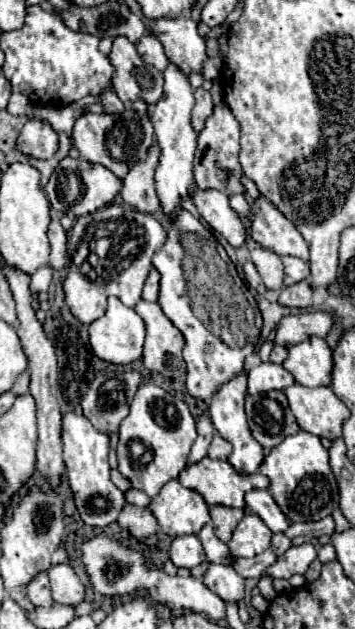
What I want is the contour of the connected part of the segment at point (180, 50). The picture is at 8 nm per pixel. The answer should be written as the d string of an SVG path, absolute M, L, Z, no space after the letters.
M191 16L181 18L159 18L151 34L161 40L167 58L181 68L185 74L201 72L201 64L205 62L205 40L197 32L197 24Z

